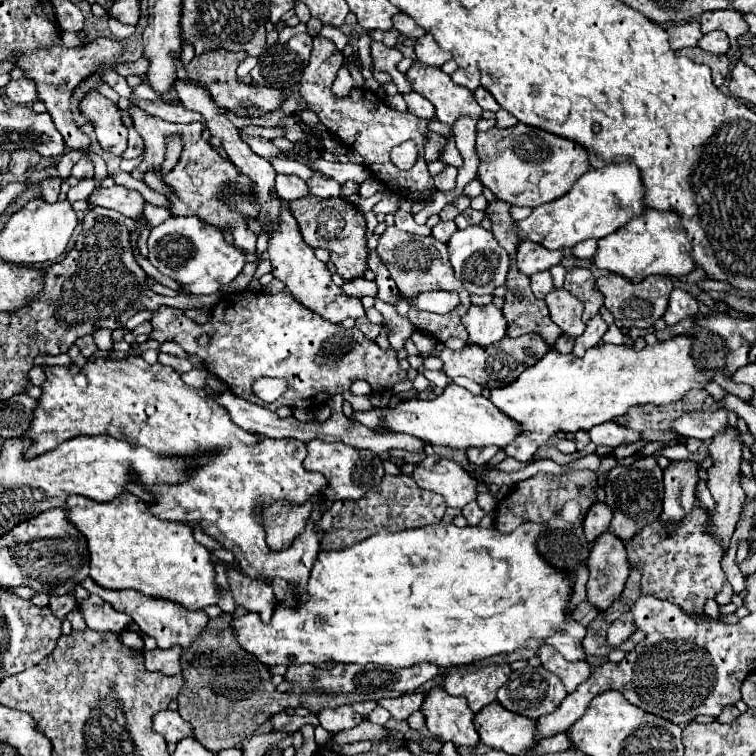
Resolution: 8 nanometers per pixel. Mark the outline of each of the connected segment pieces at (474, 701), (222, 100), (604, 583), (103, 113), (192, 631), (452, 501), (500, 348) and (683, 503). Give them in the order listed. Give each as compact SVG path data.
M493 664L469 670L465 666L449 670L443 688L451 696L467 698L473 712L481 712L487 704L495 702L497 690L509 680L509 664Z
M211 50L209 54L199 54L195 56L187 66L187 76L195 82L201 82L213 96L215 104L227 112L233 112L235 116L247 116L247 118L257 118L269 112L275 112L281 108L285 102L285 92L277 88L261 88L255 84L245 84L239 82L235 70L237 66L245 60L247 56L243 52L229 52L229 50Z
M603 532L591 546L589 554L587 600L599 610L607 610L623 592L629 578L629 562L625 544L611 532Z
M99 92L87 94L79 108L87 120L93 122L101 148L109 154L121 156L127 148L127 128L121 120L119 108Z
M85 578L83 586L91 592L101 596L105 602L109 602L115 610L125 612L133 618L133 622L139 626L139 630L147 636L153 636L157 640L159 648L171 648L175 644L179 644L183 650L187 646L191 646L191 642L207 628L209 616L205 612L187 612L183 606L175 604L175 602L167 602L167 600L159 600L159 598L147 598L145 594L139 594L135 590L103 590L101 586L97 586L91 578Z
M433 452L415 466L413 478L425 490L441 494L451 508L463 508L477 498L477 480L453 460Z
M525 334L523 338L501 338L495 344L489 346L465 346L459 352L453 352L449 348L443 348L439 352L439 358L443 360L443 372L449 378L455 376L465 376L475 380L481 388L491 390L491 388L499 388L499 386L507 386L511 384L525 368L535 366L535 362L539 362L539 358L543 358L543 354L547 354L547 346L543 346L543 338L535 338L535 334Z
M671 460L671 464L663 470L663 522L679 522L691 512L697 482L697 464L693 460Z

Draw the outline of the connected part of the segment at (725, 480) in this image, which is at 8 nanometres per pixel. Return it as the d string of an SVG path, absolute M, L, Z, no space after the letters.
M727 426L725 432L715 434L715 438L711 438L709 454L715 460L715 464L713 464L713 468L707 470L709 472L707 486L711 490L711 496L717 504L717 508L715 508L715 512L711 512L709 528L711 528L711 532L715 532L719 536L719 542L723 546L727 546L731 542L731 534L735 530L739 514L743 512L743 502L745 502L745 494L741 488L741 476L739 476L739 464L743 460L741 452L743 452L743 440L741 440L741 434L733 426Z

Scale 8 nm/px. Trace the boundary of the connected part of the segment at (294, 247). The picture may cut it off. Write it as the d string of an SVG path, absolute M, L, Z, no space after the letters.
M283 202L283 214L279 216L277 230L269 238L267 252L269 252L269 260L273 264L273 276L279 278L281 282L285 282L291 296L295 300L299 300L303 306L307 306L309 310L315 310L317 314L321 314L325 320L329 320L333 324L339 324L345 318L357 320L357 318L365 316L365 308L363 308L361 300L355 296L347 296L339 286L335 286L331 282L331 274L325 266L325 262L321 262L313 254L313 248L303 242L303 236L299 234L299 226L297 226L295 216L291 214L291 208L287 206L287 202Z

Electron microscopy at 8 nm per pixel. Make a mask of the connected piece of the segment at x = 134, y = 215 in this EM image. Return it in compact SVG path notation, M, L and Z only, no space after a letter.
M117 184L111 188L95 190L89 196L89 204L117 210L131 220L139 220L143 216L143 210L145 210L145 198L139 192L127 190L125 186L117 186Z

